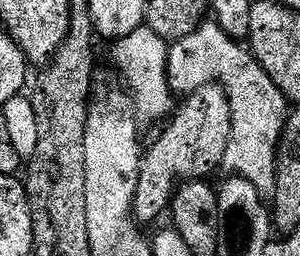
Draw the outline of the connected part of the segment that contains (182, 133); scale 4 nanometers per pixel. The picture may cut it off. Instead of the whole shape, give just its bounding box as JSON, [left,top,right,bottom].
[134,83,231,225]

